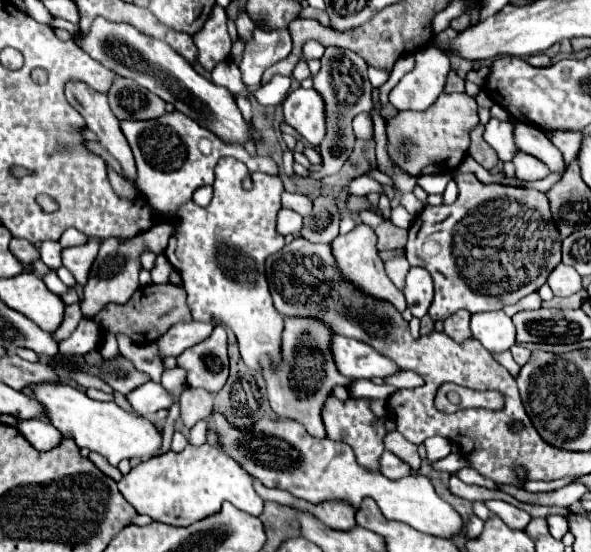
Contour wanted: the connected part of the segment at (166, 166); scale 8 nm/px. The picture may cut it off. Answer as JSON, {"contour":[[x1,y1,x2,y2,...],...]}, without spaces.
{"contour":[[181,112,163,114,155,120,121,122,121,130,133,150,137,164,135,186,149,198,153,208,163,214,173,214,183,202,189,202,193,192,203,185,212,185,214,168,219,158,233,156,249,168,249,172,265,172,277,176,277,164,269,156,249,156,241,144,227,144,211,130,205,130,195,120]]}

